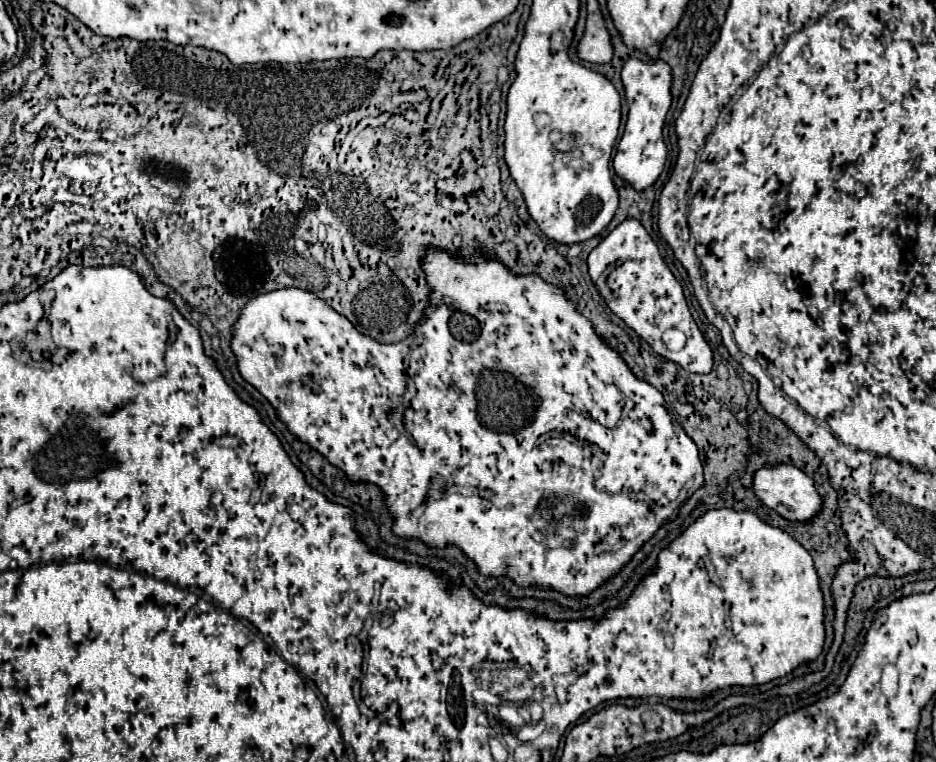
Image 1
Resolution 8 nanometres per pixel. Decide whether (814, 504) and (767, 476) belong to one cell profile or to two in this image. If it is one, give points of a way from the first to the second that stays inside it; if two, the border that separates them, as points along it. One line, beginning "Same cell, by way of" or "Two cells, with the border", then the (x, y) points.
Same cell, by way of (790, 502)

